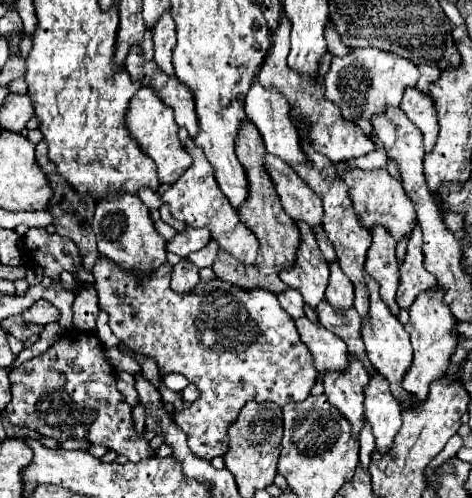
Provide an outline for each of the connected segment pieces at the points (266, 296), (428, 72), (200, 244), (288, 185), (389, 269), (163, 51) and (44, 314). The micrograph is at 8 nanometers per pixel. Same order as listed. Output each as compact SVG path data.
M99 259L93 267L95 287L99 293L99 307L109 313L109 327L115 337L129 349L135 349L139 355L155 359L159 373L181 373L201 391L201 397L183 413L177 413L177 425L187 435L187 445L193 455L199 455L205 461L213 457L223 457L229 451L227 429L233 425L247 401L271 401L277 405L299 403L307 399L311 387L317 381L317 369L313 367L311 353L303 347L293 319L281 309L277 295L267 289L243 289L233 283L213 279L199 281L193 293L175 293L169 287L171 265L165 263L147 279L145 283L135 283L131 275L119 271L109 259Z
M426 64L419 65L418 69L420 77L419 81L417 81L417 89L419 89L419 91L427 91L429 83L433 83L435 79L439 79L441 69L437 69L437 67L429 67L429 65Z
M185 227L185 231L177 233L171 241L167 241L167 251L179 257L187 257L193 251L203 249L211 239L211 233L205 227Z
M265 155L263 165L271 175L275 191L281 199L285 213L293 221L305 221L309 227L323 223L323 207L319 197L307 187L307 183L279 157Z
M385 227L371 229L371 247L367 251L365 271L381 283L381 297L389 303L393 315L399 315L399 307L395 307L395 291L399 285L399 263L395 259L395 239Z
M167 9L155 29L153 29L153 43L155 43L155 61L161 67L163 73L173 75L173 63L171 63L171 55L175 49L175 21L171 19L171 9Z
M37 301L35 305L31 305L25 313L23 319L27 323L39 323L39 325L47 325L51 321L59 321L59 309L47 301Z

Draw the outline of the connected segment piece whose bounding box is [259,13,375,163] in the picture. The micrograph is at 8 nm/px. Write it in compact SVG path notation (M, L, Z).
M281 13L279 15L279 27L275 31L269 31L271 47L269 47L267 59L265 59L263 67L261 67L259 83L263 87L277 87L279 91L283 91L283 95L291 103L291 117L293 117L293 123L297 125L297 129L301 127L301 121L309 121L311 123L311 129L309 129L311 147L315 151L327 155L333 163L339 163L339 161L345 161L345 159L355 159L359 155L371 153L375 149L375 145L371 143L371 139L355 123L345 121L339 107L325 97L323 81L303 77L303 75L299 75L297 71L293 71L287 65L289 33L291 33L291 21L285 17L285 13Z

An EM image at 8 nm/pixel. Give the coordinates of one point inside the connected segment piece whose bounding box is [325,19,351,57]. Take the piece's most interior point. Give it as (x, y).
(335, 46)

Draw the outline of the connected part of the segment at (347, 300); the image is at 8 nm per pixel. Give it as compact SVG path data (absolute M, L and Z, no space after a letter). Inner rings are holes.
M337 261L329 263L329 269L331 269L331 275L329 275L329 285L327 285L325 297L335 307L351 307L353 305L353 283L341 271Z

